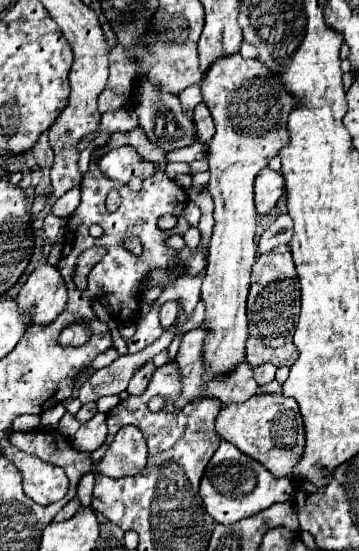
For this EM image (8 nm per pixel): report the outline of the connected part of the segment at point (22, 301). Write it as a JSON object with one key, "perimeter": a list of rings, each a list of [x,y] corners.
{"perimeter":[[[48,263],[36,267],[36,271],[28,277],[28,281],[16,297],[16,303],[22,313],[28,313],[32,309],[30,325],[50,325],[56,319],[56,315],[64,311],[66,301],[66,285],[56,267]]]}

